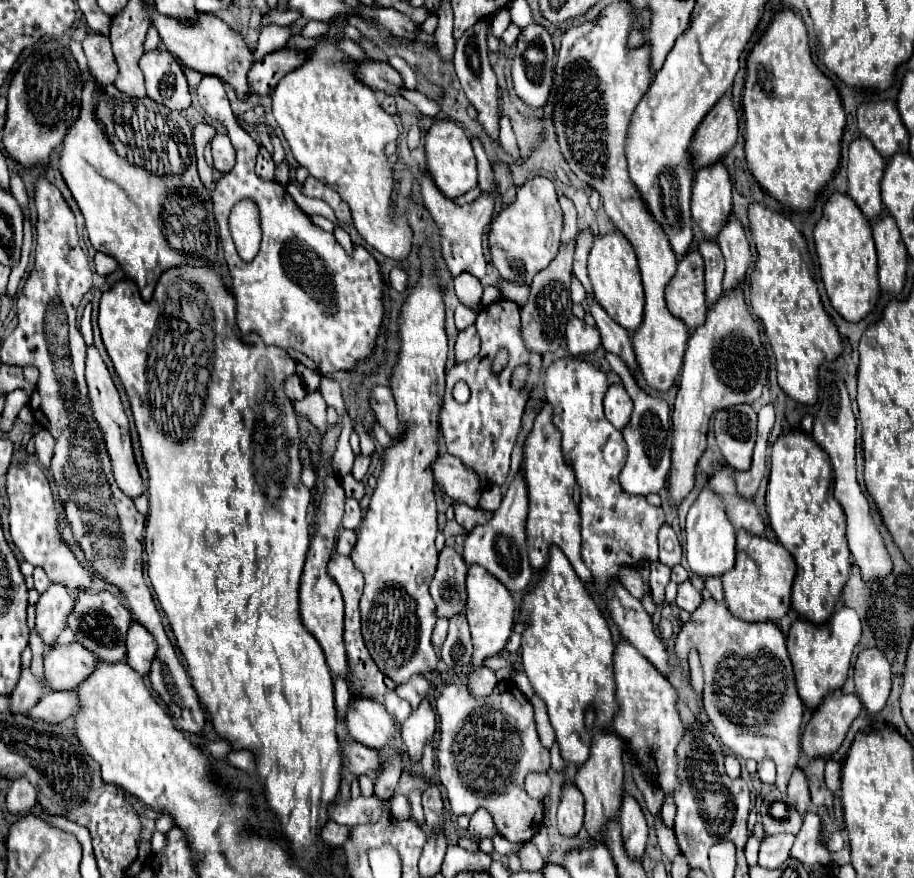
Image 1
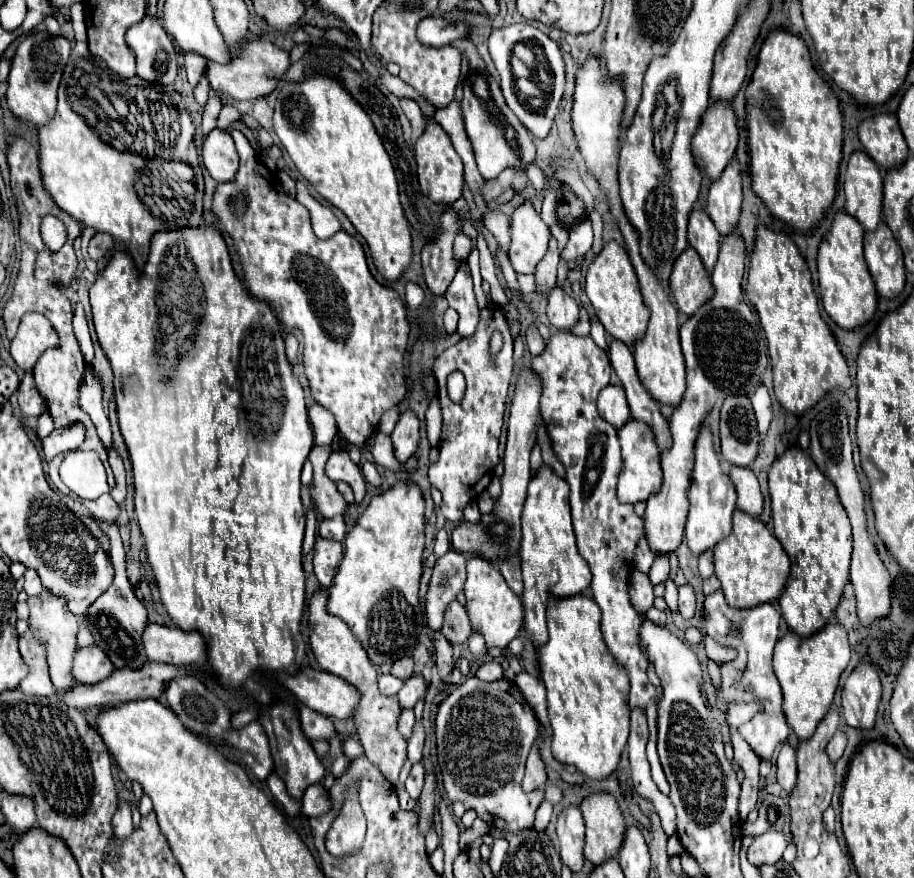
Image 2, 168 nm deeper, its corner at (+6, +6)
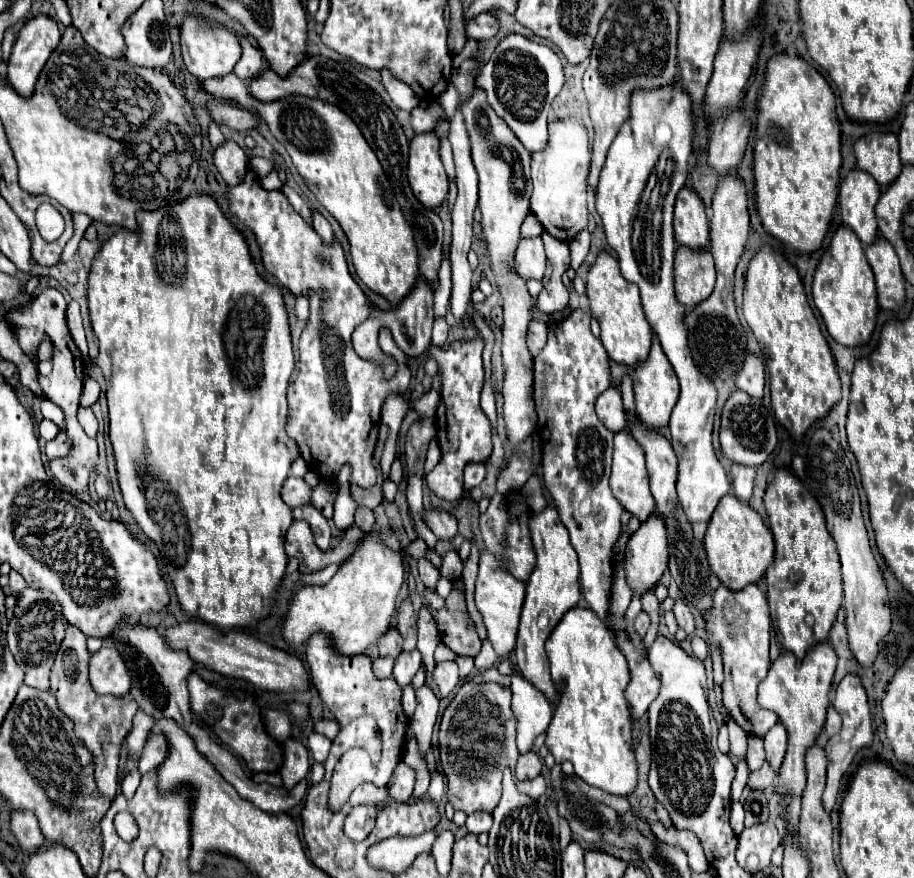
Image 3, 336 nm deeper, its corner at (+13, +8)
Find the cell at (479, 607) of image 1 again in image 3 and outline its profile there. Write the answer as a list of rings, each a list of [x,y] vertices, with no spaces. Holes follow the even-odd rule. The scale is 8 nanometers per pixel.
[[[481,552],[479,576],[475,584],[475,604],[487,628],[487,638],[491,640],[495,652],[501,658],[507,658],[509,652],[515,648],[515,636],[517,636],[517,626],[519,626],[519,614],[523,608],[523,598],[525,598],[525,584],[513,578],[509,572],[503,572],[493,554]]]

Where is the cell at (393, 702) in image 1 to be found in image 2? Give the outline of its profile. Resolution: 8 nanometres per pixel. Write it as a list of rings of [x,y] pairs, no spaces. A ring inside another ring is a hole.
[[[380,674],[380,678],[378,678],[378,686],[384,696],[396,696],[398,690],[402,688],[402,684],[404,682],[392,674]]]

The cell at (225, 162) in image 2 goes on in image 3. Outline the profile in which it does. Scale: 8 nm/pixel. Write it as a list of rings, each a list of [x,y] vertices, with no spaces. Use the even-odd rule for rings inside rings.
[[[227,140],[215,148],[213,162],[227,184],[239,184],[241,176],[245,176],[245,168],[249,168],[245,152],[233,140]]]

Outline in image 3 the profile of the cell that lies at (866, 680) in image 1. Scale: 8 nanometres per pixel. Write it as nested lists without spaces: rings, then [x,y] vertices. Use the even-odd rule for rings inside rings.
[[[847,674],[837,690],[835,690],[835,700],[833,700],[833,708],[841,714],[843,718],[843,728],[839,732],[839,736],[831,738],[825,746],[825,752],[827,752],[827,758],[829,758],[829,766],[827,766],[827,788],[823,792],[823,808],[825,812],[829,814],[835,806],[835,800],[837,800],[837,790],[839,790],[839,778],[847,772],[849,764],[853,762],[855,754],[859,748],[863,746],[869,746],[871,740],[873,740],[873,728],[871,728],[871,712],[869,712],[869,704],[867,704],[867,694],[865,694],[865,688],[861,684],[861,678],[857,674]]]

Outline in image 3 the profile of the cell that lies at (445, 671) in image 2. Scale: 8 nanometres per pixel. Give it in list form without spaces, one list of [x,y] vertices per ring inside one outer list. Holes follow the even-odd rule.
[[[439,662],[433,670],[433,682],[437,684],[441,696],[447,696],[453,690],[453,686],[459,682],[457,664],[455,662]]]

